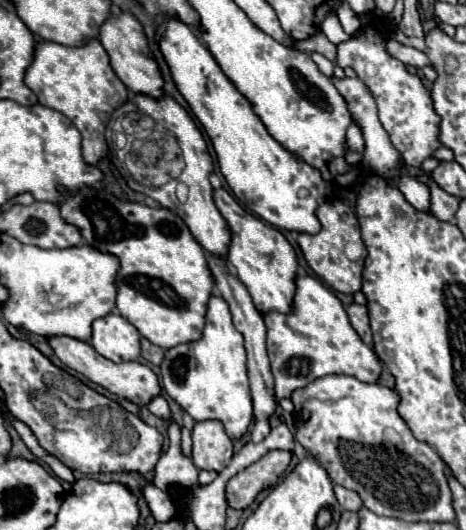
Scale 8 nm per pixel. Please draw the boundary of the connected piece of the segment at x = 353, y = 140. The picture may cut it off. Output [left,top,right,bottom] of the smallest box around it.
[344,124,364,152]

